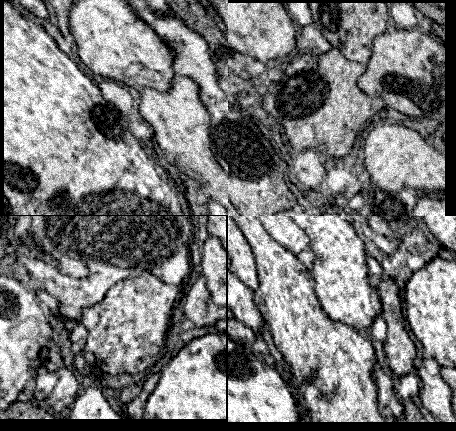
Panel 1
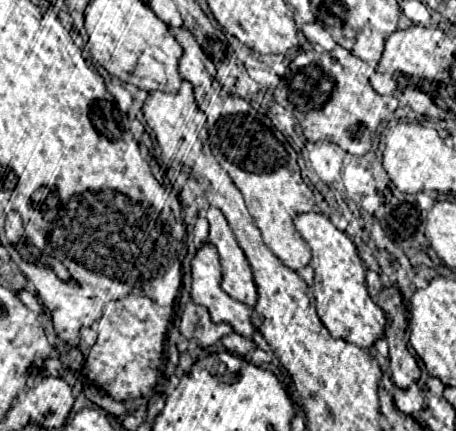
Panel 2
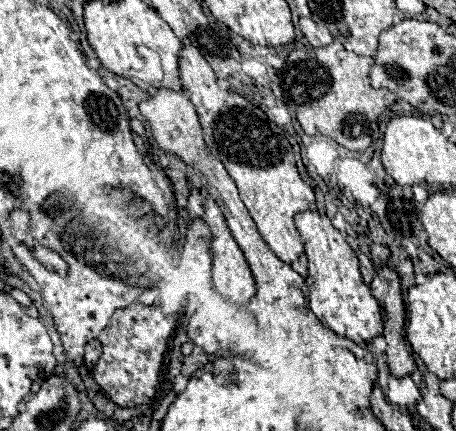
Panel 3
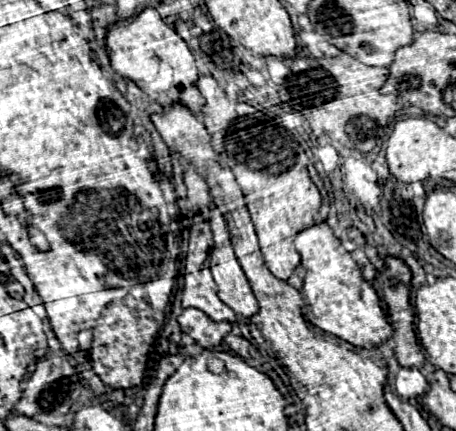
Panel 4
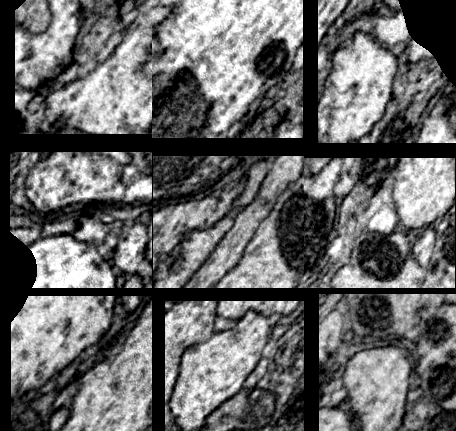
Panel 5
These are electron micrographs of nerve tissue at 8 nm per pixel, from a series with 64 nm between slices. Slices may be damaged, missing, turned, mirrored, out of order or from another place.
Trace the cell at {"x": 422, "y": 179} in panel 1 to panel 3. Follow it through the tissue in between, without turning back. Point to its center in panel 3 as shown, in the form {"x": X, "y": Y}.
{"x": 414, "y": 152}

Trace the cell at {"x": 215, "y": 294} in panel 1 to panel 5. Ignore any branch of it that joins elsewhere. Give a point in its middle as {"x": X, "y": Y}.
{"x": 159, "y": 231}

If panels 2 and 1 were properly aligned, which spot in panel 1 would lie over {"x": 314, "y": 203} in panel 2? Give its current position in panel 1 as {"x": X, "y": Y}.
{"x": 300, "y": 205}

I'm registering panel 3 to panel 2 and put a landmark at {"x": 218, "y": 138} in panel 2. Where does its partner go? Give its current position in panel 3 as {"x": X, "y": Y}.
{"x": 212, "y": 131}

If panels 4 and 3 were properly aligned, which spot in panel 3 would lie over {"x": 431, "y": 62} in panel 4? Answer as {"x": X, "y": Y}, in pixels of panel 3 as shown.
{"x": 415, "y": 50}

